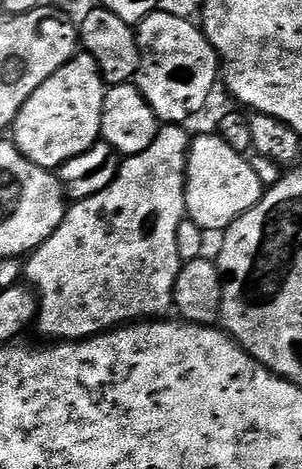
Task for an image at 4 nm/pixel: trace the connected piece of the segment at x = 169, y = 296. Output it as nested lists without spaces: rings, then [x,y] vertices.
[[[166,123],[159,128],[156,139],[144,151],[131,153],[119,164],[118,173],[114,181],[104,187],[96,195],[92,195],[83,201],[75,201],[69,206],[56,231],[39,249],[35,249],[24,261],[24,277],[29,288],[33,289],[38,299],[38,317],[36,329],[46,336],[46,339],[53,339],[55,342],[63,341],[85,341],[88,337],[97,337],[99,333],[107,332],[131,323],[149,321],[151,319],[162,319],[171,312],[174,303],[174,288],[179,271],[182,270],[184,262],[176,251],[176,231],[182,221],[187,220],[186,216],[186,160],[190,154],[191,134],[186,134],[181,124]]]

